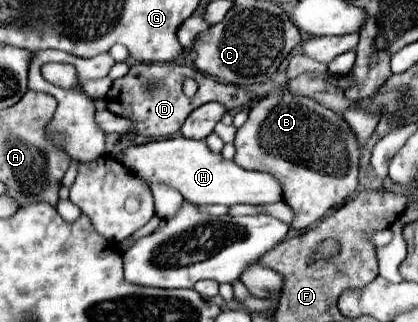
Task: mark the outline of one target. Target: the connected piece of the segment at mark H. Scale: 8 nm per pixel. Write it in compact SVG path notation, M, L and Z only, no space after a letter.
M174 137L164 141L150 141L144 145L134 145L124 149L122 163L134 175L142 177L148 185L150 183L166 183L182 193L182 197L194 205L266 205L282 201L280 183L270 173L260 171L246 171L240 169L234 161L224 159L220 153L212 153L206 141Z

